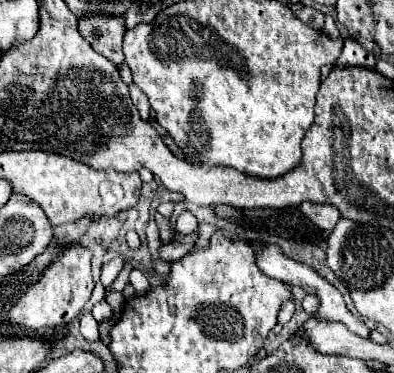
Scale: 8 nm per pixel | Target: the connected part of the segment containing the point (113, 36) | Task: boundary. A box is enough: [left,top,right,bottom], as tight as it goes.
[79,16,125,68]

